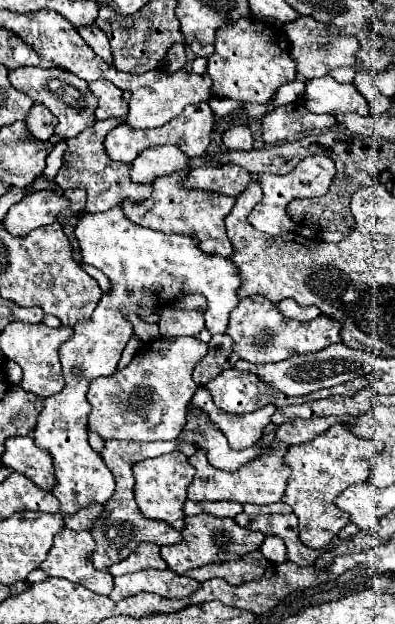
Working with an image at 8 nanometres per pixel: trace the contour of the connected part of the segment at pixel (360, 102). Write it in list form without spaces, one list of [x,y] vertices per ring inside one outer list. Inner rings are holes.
[[[329,74],[307,82],[303,100],[305,106],[315,114],[369,114],[367,98],[353,84],[339,84]]]

